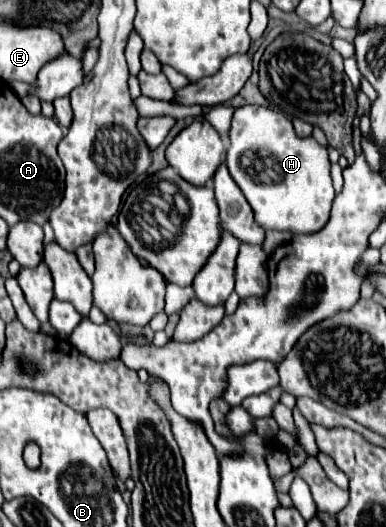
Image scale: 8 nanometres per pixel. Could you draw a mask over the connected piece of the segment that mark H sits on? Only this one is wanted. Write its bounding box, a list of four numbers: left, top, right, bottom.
[226,105,334,233]

